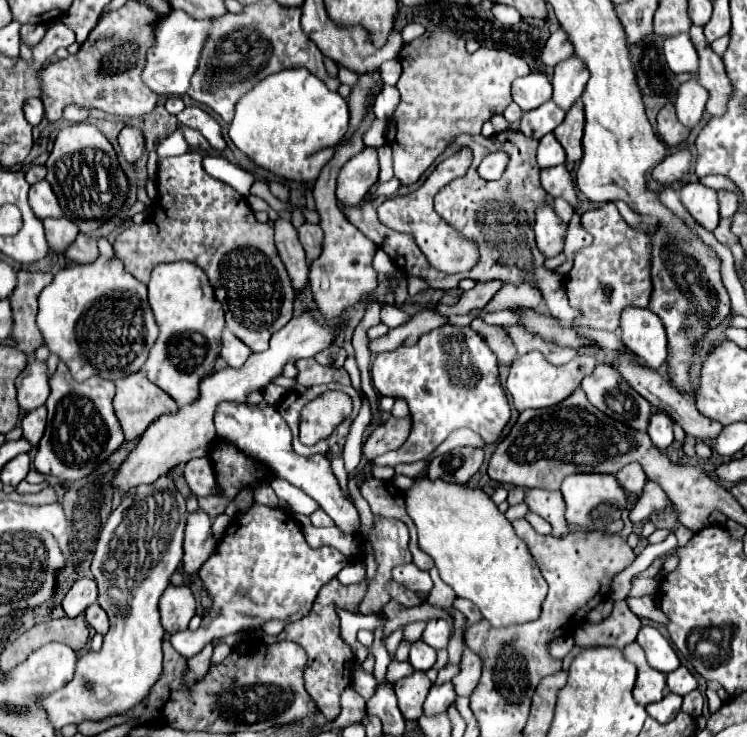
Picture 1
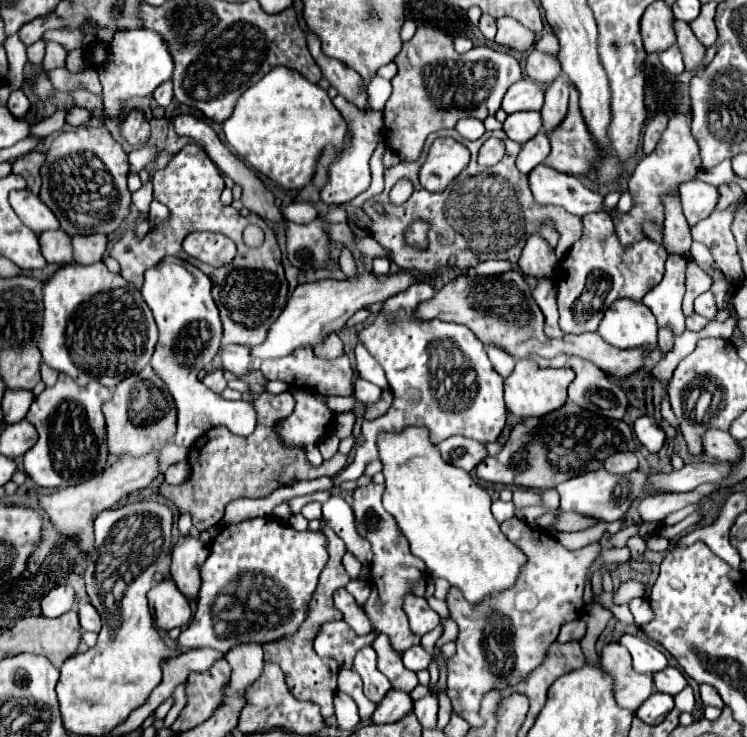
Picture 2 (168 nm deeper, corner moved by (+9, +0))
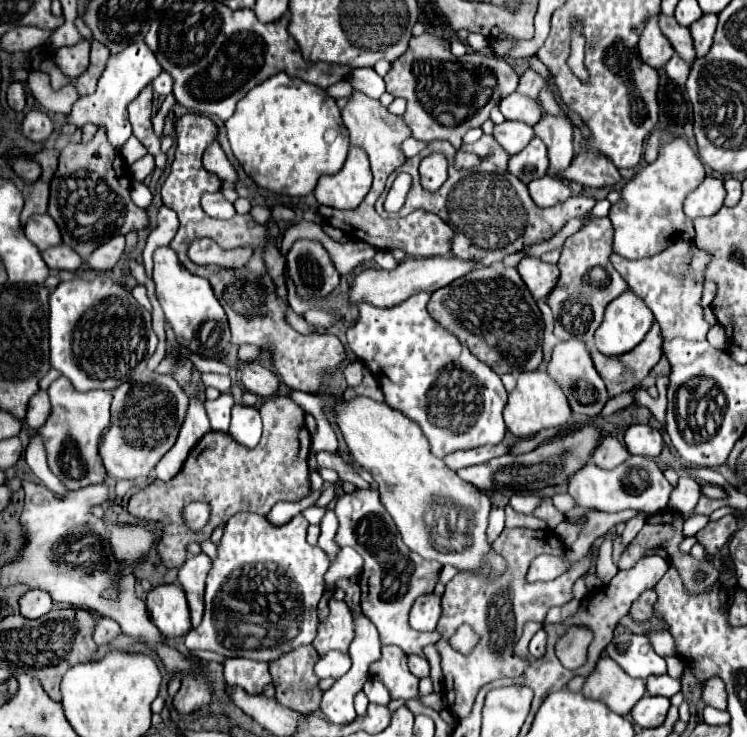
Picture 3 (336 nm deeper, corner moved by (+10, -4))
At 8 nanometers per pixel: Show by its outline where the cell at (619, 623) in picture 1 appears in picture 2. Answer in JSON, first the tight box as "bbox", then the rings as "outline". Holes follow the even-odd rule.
{"bbox":[557,619,585,643],"outline":[[[575,619],[571,623],[565,623],[559,631],[559,637],[557,637],[557,643],[567,643],[567,641],[581,641],[585,635],[585,621],[583,619]]]}

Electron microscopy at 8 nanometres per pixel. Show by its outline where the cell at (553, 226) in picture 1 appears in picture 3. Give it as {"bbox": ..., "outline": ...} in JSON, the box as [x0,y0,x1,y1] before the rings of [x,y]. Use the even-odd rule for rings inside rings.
{"bbox":[516,259,560,299],"outline":[[[522,259],[516,269],[524,279],[526,287],[530,289],[530,293],[534,295],[534,299],[546,297],[554,289],[560,273],[558,265],[544,263],[540,259]]]}

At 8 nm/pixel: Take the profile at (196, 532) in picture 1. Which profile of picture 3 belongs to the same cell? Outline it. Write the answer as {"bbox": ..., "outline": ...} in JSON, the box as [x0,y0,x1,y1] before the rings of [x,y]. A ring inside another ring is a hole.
{"bbox":[178,553,210,627],"outline":[[[200,553],[200,555],[190,555],[182,567],[178,569],[178,583],[182,585],[188,605],[190,605],[190,615],[192,615],[192,627],[198,627],[202,621],[204,613],[204,579],[210,569],[210,557]]]}

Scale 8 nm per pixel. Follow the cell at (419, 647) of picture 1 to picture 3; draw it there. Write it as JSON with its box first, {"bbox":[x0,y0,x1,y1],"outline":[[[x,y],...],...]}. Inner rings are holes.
{"bbox":[408,655,430,679],"outline":[[[410,655],[410,657],[408,657],[408,667],[410,667],[410,671],[412,671],[418,679],[428,677],[428,673],[430,673],[428,661],[426,661],[424,657],[420,657],[420,655]]]}

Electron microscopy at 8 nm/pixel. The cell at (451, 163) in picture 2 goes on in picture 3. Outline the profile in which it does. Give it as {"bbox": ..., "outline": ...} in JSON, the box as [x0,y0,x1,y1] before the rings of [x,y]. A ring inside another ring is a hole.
{"bbox":[420,153,448,191],"outline":[[[432,153],[420,163],[420,179],[426,191],[438,191],[440,185],[448,179],[448,159],[442,153]]]}

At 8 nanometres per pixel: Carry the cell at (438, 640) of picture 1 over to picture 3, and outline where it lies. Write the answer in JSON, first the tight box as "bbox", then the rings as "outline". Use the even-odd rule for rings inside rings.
{"bbox":[410,597,440,631],"outline":[[[418,597],[410,611],[410,627],[416,631],[434,631],[440,617],[440,597]]]}

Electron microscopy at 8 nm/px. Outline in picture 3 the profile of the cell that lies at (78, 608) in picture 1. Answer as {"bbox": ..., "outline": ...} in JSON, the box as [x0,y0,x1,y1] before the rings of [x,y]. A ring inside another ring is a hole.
{"bbox":[20,589,54,619],"outline":[[[32,589],[20,597],[20,613],[26,619],[38,619],[38,617],[50,613],[52,607],[54,607],[54,601],[52,601],[50,593],[40,591],[40,589]]]}

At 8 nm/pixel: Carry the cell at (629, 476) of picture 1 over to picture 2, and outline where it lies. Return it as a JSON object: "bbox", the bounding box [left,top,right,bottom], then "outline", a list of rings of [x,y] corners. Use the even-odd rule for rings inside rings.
{"bbox":[603,453,637,473],"outline":[[[613,453],[607,457],[603,467],[609,473],[631,473],[637,469],[637,455],[635,453]]]}

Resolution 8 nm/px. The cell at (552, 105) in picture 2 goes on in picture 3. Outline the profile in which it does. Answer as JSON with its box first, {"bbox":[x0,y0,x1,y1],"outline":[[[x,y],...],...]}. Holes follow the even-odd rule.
{"bbox":[534,113,574,177],"outline":[[[544,113],[542,119],[534,125],[534,133],[546,143],[550,169],[548,175],[554,177],[556,171],[566,169],[574,157],[574,129],[568,117]]]}

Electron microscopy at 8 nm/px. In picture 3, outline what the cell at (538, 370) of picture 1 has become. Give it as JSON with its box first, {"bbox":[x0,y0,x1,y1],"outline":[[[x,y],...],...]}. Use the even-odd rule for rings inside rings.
{"bbox":[504,369,572,439],"outline":[[[538,369],[538,371],[522,371],[518,375],[516,387],[508,393],[504,421],[512,435],[524,439],[524,437],[536,435],[542,429],[566,425],[570,419],[570,413],[572,413],[572,409],[568,405],[568,399],[562,391],[562,387],[546,371]]]}

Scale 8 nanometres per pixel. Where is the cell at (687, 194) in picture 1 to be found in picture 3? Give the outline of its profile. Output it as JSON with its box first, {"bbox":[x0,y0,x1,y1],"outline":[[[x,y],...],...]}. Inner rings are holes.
{"bbox":[684,177,726,219],"outline":[[[706,177],[684,199],[684,213],[690,219],[710,217],[710,215],[718,213],[720,207],[724,205],[724,195],[726,195],[726,191],[724,191],[722,181],[720,179],[714,179],[714,177]]]}

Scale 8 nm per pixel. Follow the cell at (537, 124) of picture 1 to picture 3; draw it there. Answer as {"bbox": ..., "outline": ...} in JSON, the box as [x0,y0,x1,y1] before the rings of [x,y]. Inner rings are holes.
{"bbox":[492,121,534,155],"outline":[[[504,121],[494,127],[492,135],[510,155],[514,155],[530,143],[530,139],[534,137],[534,129],[522,121]]]}

